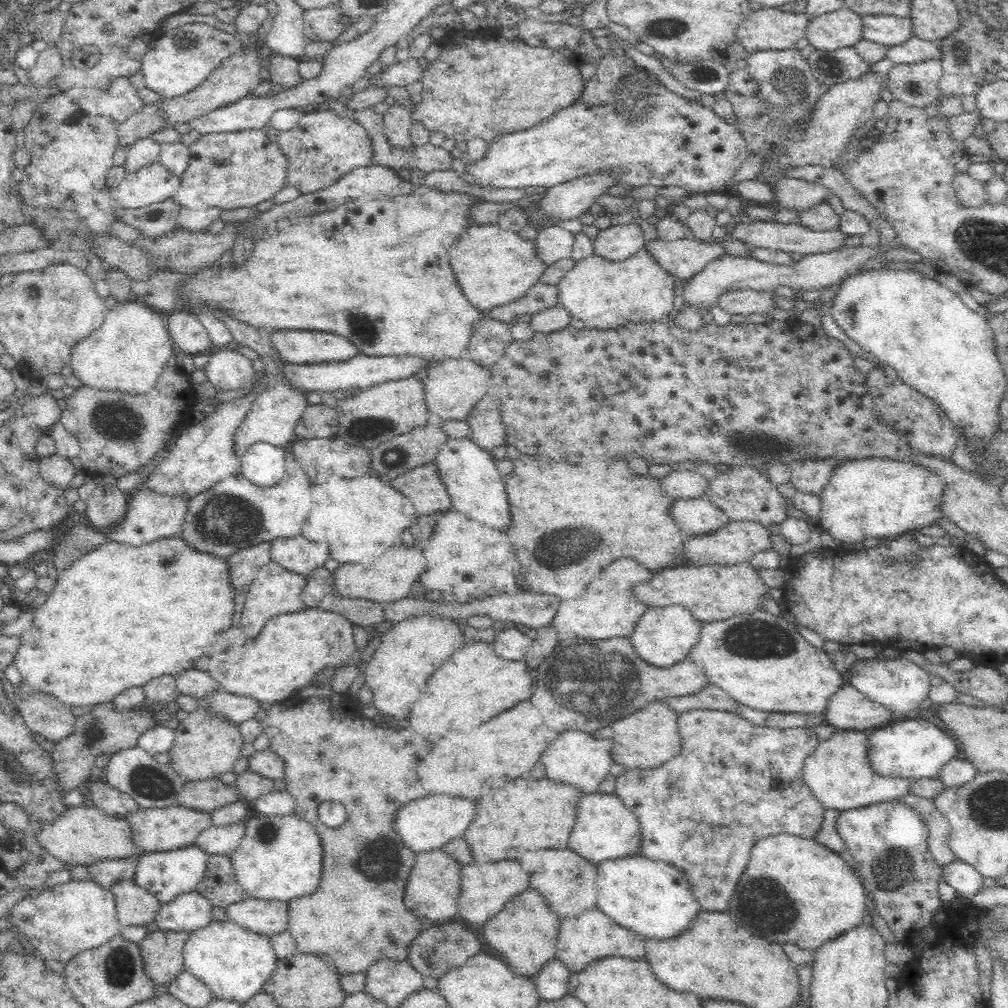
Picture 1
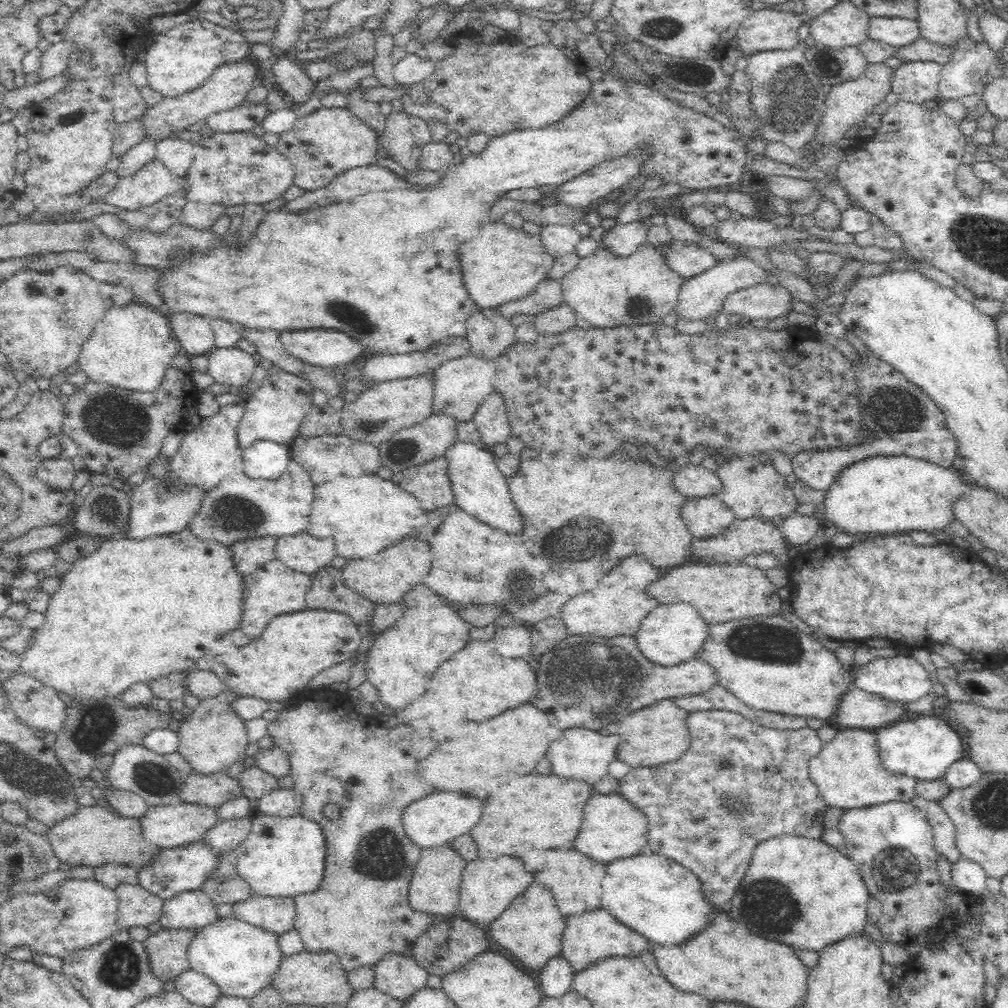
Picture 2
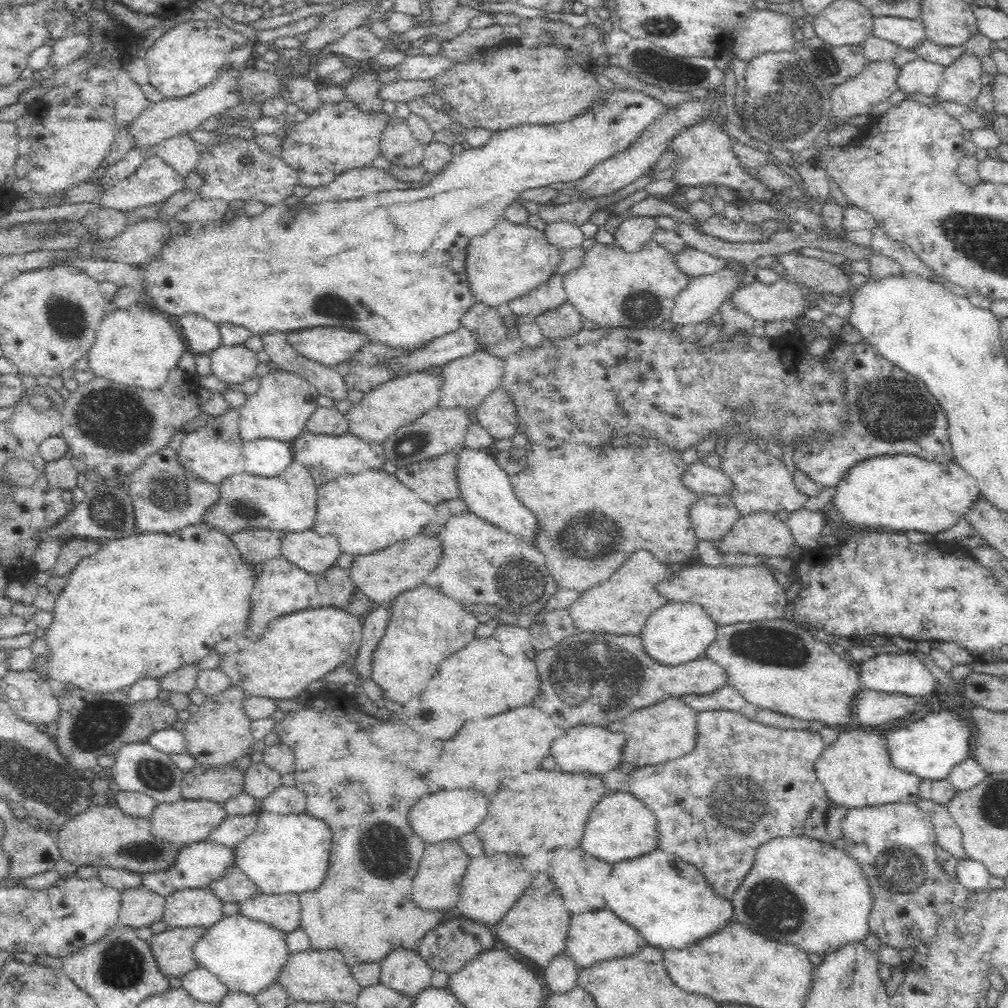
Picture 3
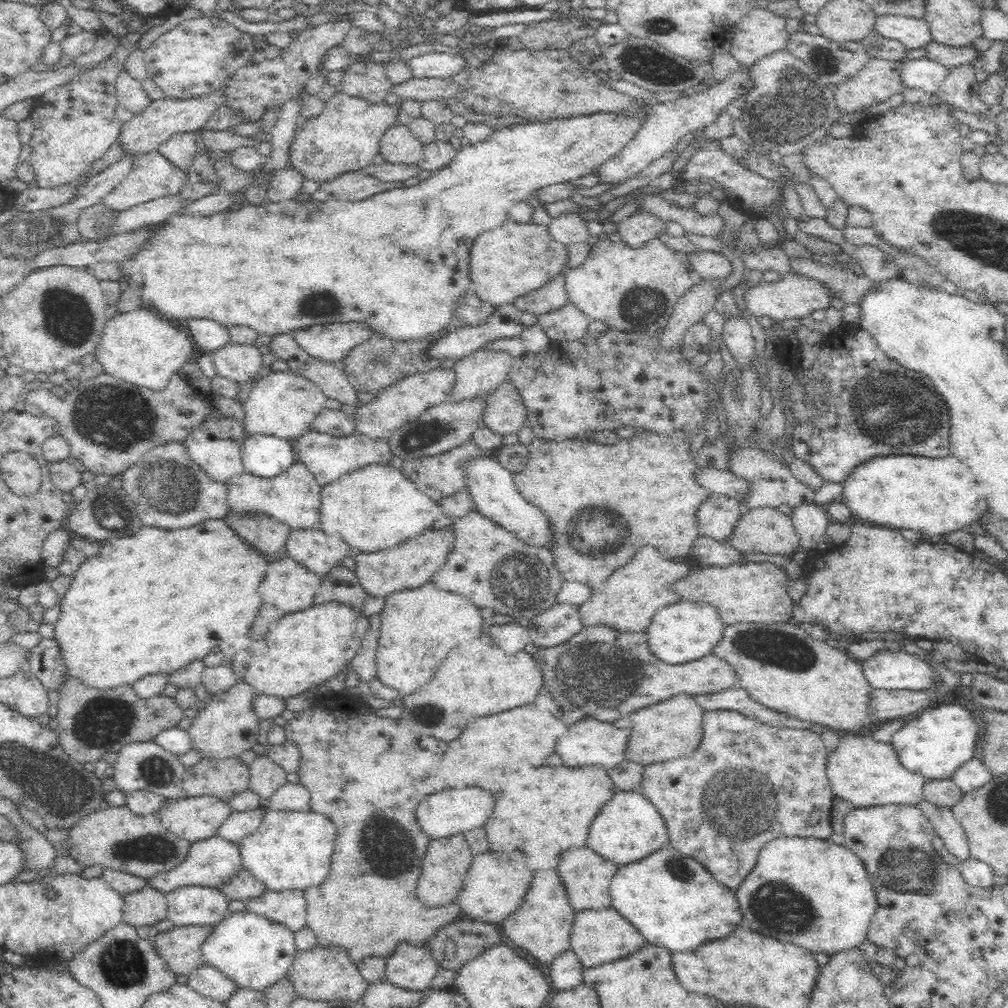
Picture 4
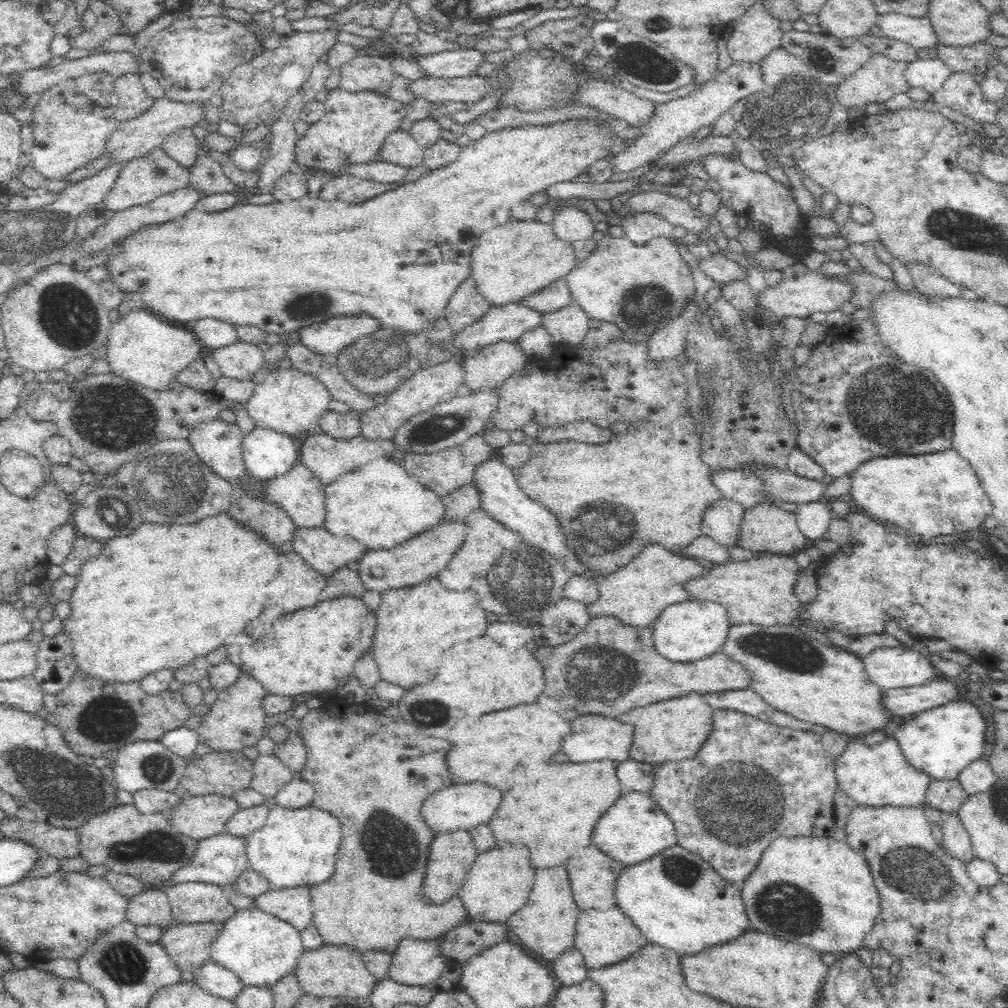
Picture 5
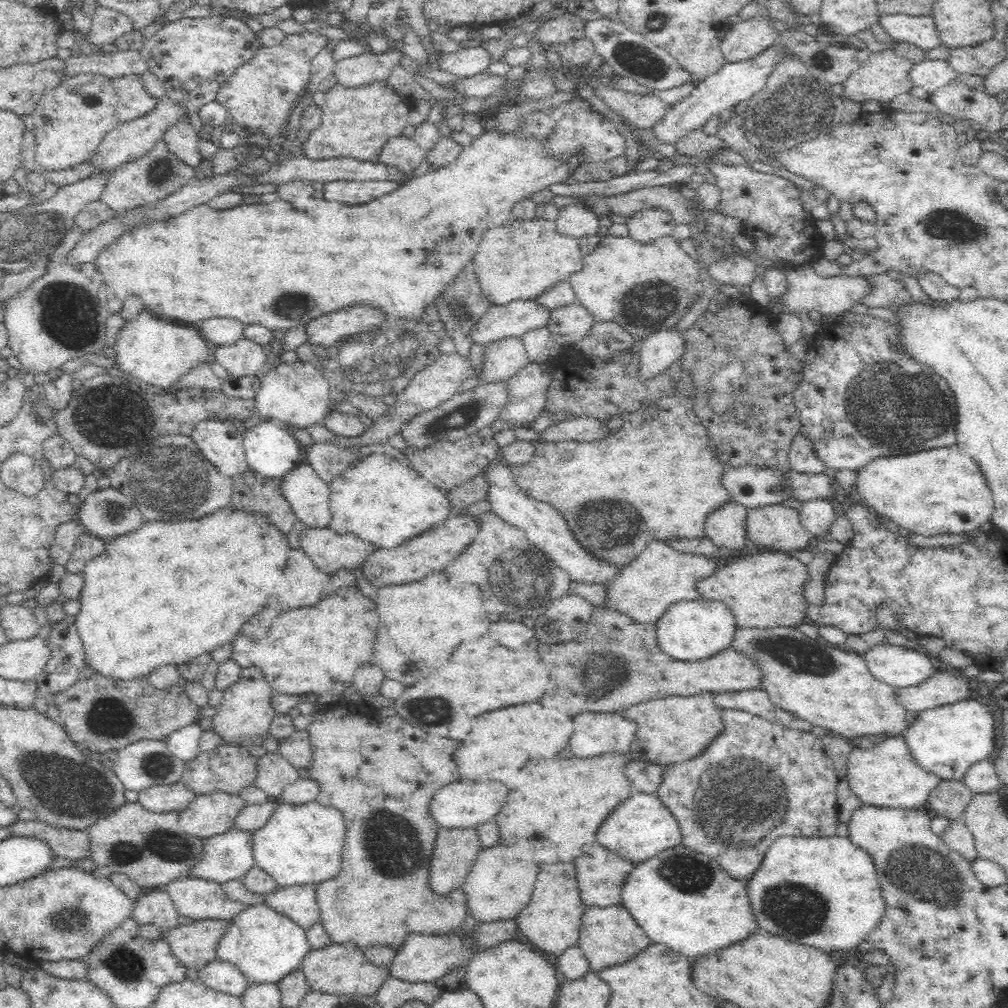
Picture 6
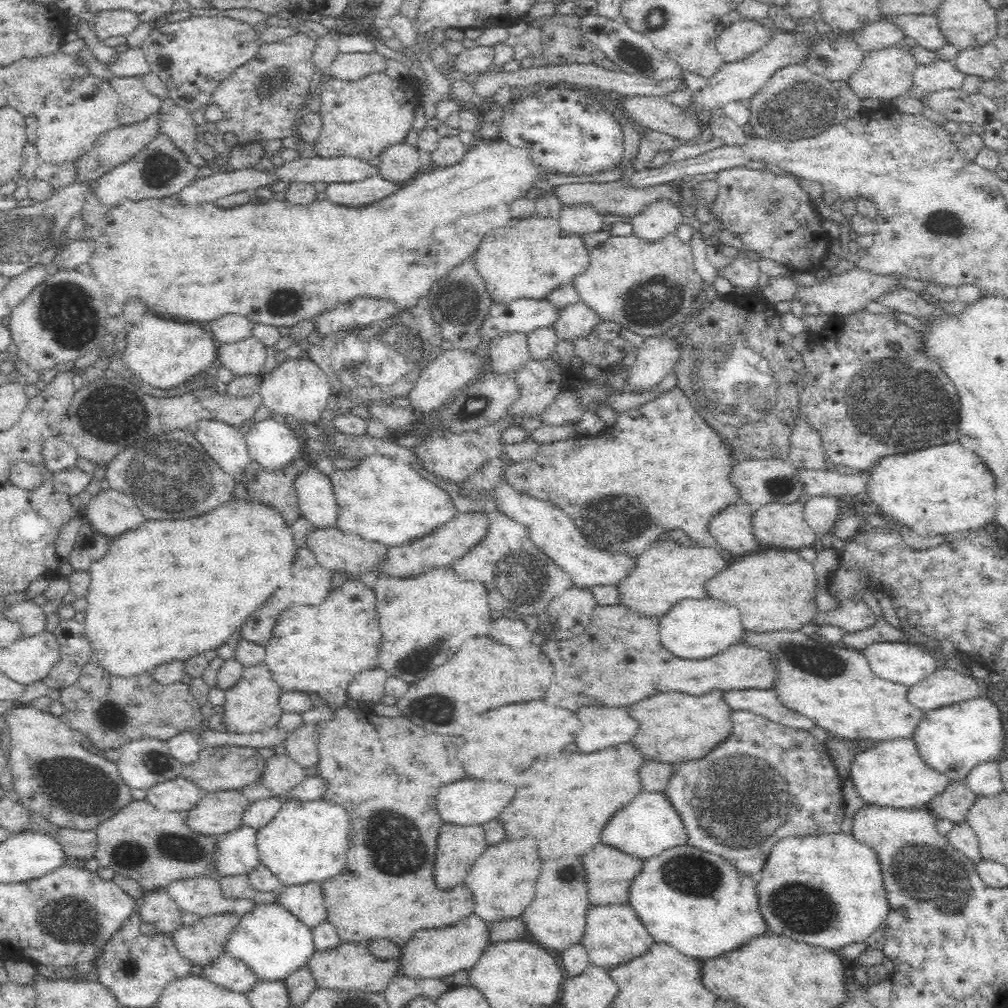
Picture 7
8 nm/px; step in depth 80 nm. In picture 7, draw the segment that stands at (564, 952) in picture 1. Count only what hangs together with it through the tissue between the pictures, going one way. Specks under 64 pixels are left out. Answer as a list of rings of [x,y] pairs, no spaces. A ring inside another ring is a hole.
[[[630,904],[593,905],[586,916],[586,932],[581,939],[588,951],[589,962],[612,970],[620,963],[632,960],[648,952],[655,943],[652,935]]]

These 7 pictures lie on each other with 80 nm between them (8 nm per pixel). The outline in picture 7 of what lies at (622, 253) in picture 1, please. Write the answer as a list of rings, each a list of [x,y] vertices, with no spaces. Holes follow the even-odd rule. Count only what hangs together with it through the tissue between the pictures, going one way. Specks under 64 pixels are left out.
[[[661,198],[647,204],[638,214],[631,217],[633,234],[647,241],[674,235],[680,224],[687,222],[680,204]]]

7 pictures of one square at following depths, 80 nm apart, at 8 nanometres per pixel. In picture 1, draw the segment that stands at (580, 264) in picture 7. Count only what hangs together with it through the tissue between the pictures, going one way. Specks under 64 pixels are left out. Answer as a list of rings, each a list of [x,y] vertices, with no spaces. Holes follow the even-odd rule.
[[[498,223],[473,224],[468,228],[468,236],[460,238],[448,253],[464,295],[481,311],[526,296],[550,265],[538,255],[535,239],[520,236],[519,232],[504,229]]]

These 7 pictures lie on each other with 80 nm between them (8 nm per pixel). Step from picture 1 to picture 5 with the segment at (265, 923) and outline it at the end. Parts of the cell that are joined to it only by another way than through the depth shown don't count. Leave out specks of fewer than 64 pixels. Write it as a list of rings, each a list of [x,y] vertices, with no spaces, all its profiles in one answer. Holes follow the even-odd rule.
[[[288,887],[256,896],[256,904],[260,909],[287,920],[298,930],[304,930],[312,925],[314,911],[312,911],[312,895],[310,887]]]

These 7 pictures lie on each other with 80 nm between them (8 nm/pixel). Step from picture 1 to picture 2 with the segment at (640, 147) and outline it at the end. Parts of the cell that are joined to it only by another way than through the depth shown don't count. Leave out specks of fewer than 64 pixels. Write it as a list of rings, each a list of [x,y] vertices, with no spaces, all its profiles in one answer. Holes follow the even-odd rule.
[[[611,70],[602,76],[602,80],[593,82],[593,89],[589,93],[588,99],[576,108],[569,116],[562,121],[549,124],[544,128],[521,128],[516,129],[500,136],[493,136],[487,142],[486,148],[482,152],[465,152],[462,155],[462,161],[458,164],[450,164],[447,172],[441,176],[440,180],[434,186],[426,186],[423,190],[417,189],[395,189],[392,191],[380,191],[366,193],[347,201],[335,202],[321,207],[307,208],[300,211],[290,211],[288,209],[278,208],[264,211],[261,221],[255,226],[252,236],[248,242],[236,242],[236,237],[232,236],[232,242],[224,242],[223,237],[215,238],[215,245],[208,247],[205,251],[200,251],[190,247],[183,248],[183,251],[172,252],[172,258],[167,260],[165,267],[157,269],[159,275],[155,278],[155,287],[159,296],[163,311],[169,313],[192,313],[201,315],[210,319],[221,319],[244,327],[248,330],[268,330],[277,331],[295,331],[300,329],[332,328],[347,332],[348,335],[360,339],[363,348],[368,347],[376,354],[390,353],[400,354],[409,353],[417,350],[426,350],[430,348],[437,340],[447,336],[460,336],[466,334],[466,320],[470,313],[476,308],[477,304],[468,294],[468,289],[464,286],[462,269],[460,269],[460,246],[476,236],[480,228],[491,222],[492,208],[504,199],[506,192],[518,190],[521,188],[537,188],[537,186],[556,185],[562,186],[578,176],[584,175],[584,172],[598,163],[610,160],[618,155],[627,153],[632,147],[641,142],[648,141],[652,143],[652,158],[644,164],[642,175],[648,175],[650,179],[658,177],[662,182],[670,182],[682,186],[683,191],[702,191],[706,192],[714,189],[728,189],[731,184],[738,184],[742,188],[749,188],[744,182],[744,172],[746,171],[746,145],[744,145],[742,136],[734,129],[726,128],[718,121],[692,110],[688,107],[682,107],[680,104],[666,98],[660,92],[644,86],[639,82],[628,82],[611,74]]]

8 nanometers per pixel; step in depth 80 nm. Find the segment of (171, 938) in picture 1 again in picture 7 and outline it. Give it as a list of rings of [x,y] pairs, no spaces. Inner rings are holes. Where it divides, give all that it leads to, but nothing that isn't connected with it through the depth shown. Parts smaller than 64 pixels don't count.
[[[236,911],[212,913],[200,916],[197,922],[184,925],[171,936],[178,951],[199,969],[225,951],[224,946],[240,920],[241,916]]]

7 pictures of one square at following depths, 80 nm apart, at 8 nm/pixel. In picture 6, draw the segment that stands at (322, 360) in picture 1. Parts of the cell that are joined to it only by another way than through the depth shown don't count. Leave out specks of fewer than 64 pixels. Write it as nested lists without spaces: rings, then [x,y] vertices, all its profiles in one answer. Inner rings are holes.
[[[364,301],[323,314],[306,326],[308,342],[326,348],[357,332],[368,332],[388,319],[384,309]]]

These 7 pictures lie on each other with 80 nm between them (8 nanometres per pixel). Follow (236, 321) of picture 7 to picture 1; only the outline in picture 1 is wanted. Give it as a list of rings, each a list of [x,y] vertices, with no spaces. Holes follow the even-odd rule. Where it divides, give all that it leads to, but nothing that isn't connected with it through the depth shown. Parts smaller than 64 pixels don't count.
[[[174,310],[166,314],[166,324],[175,348],[181,354],[195,356],[213,349],[212,339],[197,316]]]

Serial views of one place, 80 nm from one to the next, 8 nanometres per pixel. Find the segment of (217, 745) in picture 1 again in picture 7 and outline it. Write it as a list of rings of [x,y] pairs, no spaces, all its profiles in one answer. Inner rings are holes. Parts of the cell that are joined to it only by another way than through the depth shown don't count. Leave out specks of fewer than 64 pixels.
[[[266,661],[246,667],[240,680],[232,688],[224,690],[223,721],[227,731],[252,733],[274,727],[274,724],[280,722],[280,716],[284,714],[284,709],[280,707],[280,701],[278,701],[283,691],[282,687],[274,681]]]

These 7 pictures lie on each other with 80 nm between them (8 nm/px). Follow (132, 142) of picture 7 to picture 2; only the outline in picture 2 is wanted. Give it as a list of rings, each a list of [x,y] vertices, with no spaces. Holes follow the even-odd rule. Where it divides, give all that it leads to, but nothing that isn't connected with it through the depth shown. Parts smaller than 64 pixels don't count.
[[[253,56],[240,63],[222,64],[200,88],[178,97],[164,97],[161,102],[149,106],[139,124],[143,130],[143,140],[156,142],[170,138],[192,124],[201,123],[211,115],[242,106],[245,104],[248,91],[253,88],[252,81],[256,76],[257,66]]]

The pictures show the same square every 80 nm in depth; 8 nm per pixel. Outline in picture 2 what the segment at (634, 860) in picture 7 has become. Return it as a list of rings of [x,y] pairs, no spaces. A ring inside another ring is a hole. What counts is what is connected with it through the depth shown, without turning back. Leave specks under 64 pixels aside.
[[[574,848],[568,852],[546,852],[546,860],[546,868],[536,876],[536,880],[544,882],[545,890],[552,890],[550,893],[556,899],[562,916],[581,915],[601,907],[601,884],[606,874],[606,863],[594,860]]]

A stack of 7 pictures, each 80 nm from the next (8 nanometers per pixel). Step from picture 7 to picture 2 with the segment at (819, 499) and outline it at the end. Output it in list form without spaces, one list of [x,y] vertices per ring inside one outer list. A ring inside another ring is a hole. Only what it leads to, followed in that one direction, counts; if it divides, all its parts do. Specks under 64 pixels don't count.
[[[819,512],[812,516],[793,513],[784,518],[781,528],[790,545],[794,548],[804,548],[816,536],[816,532],[824,527],[822,522],[824,520],[819,517]]]

